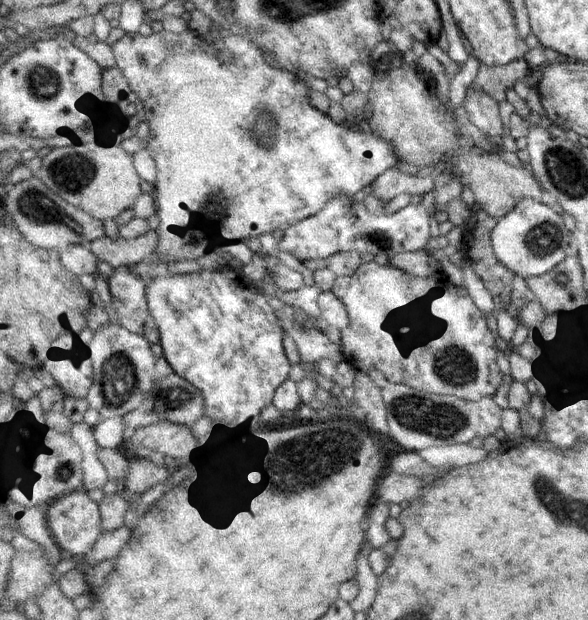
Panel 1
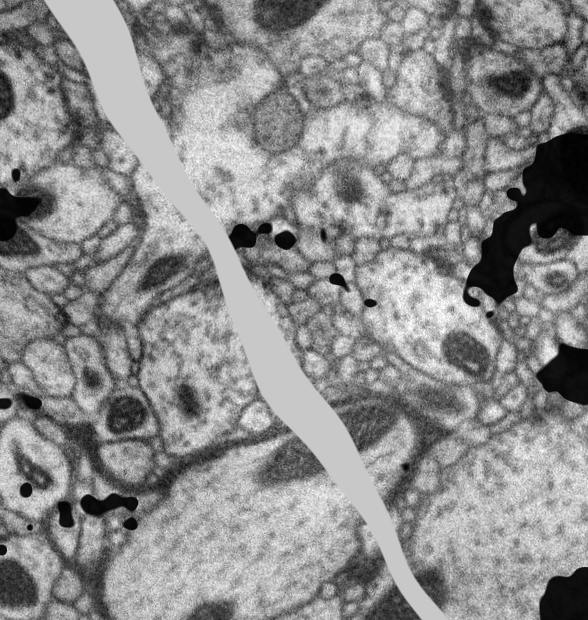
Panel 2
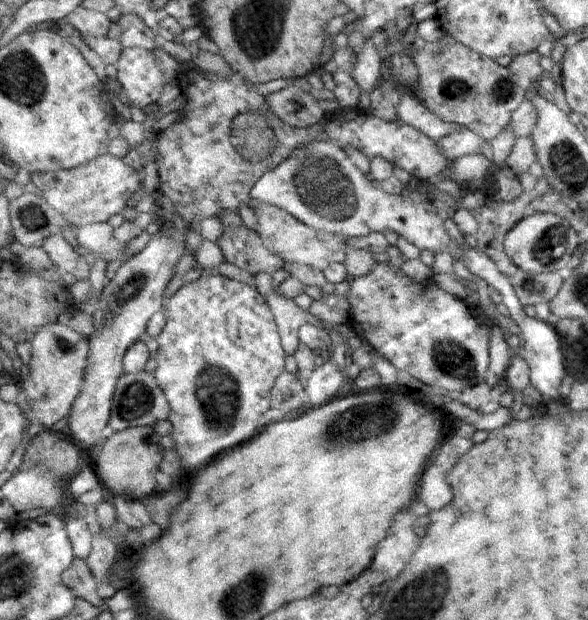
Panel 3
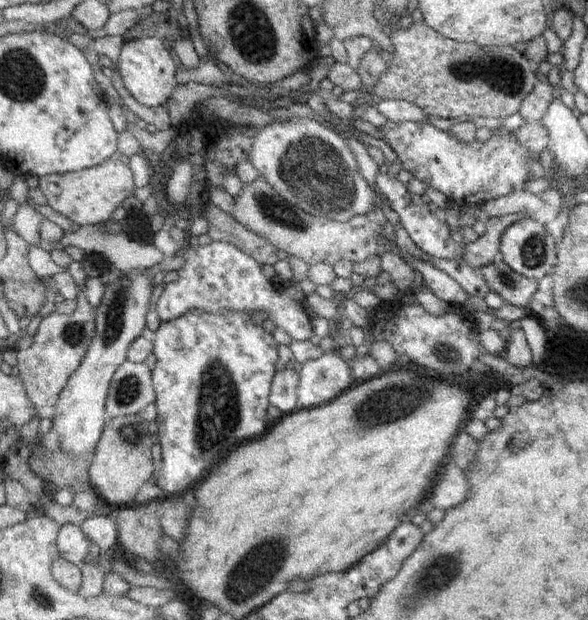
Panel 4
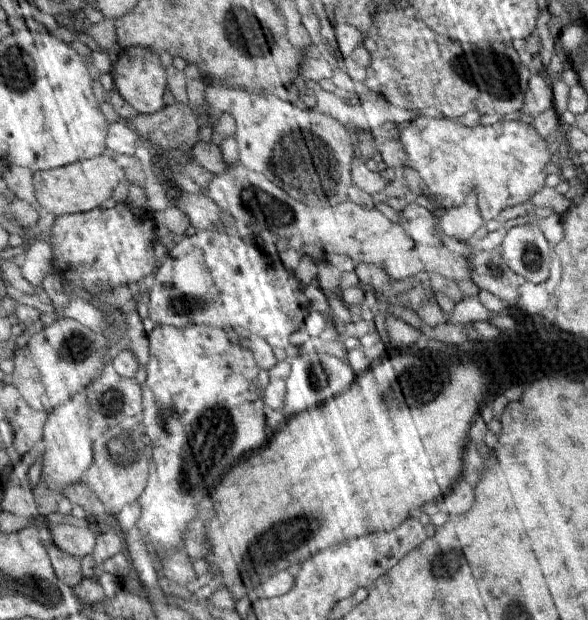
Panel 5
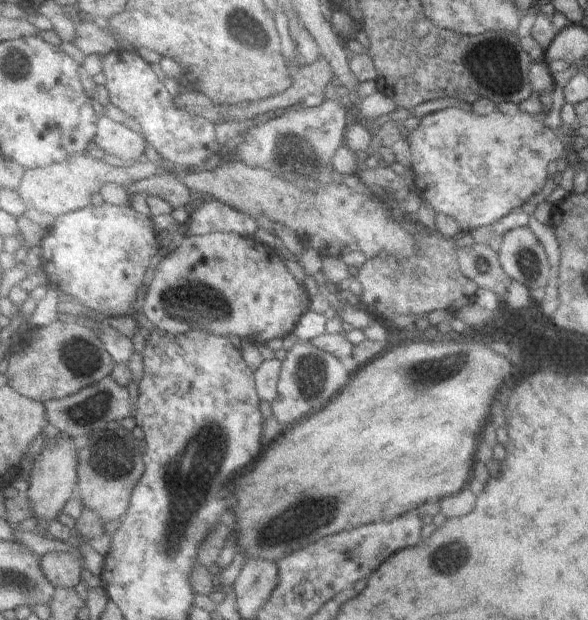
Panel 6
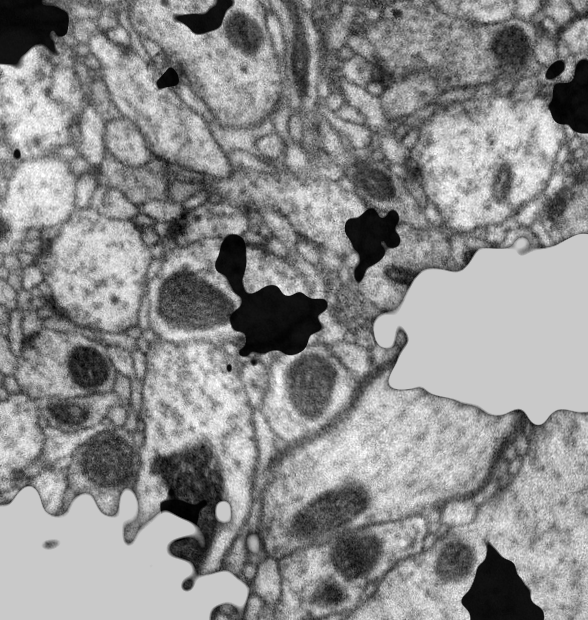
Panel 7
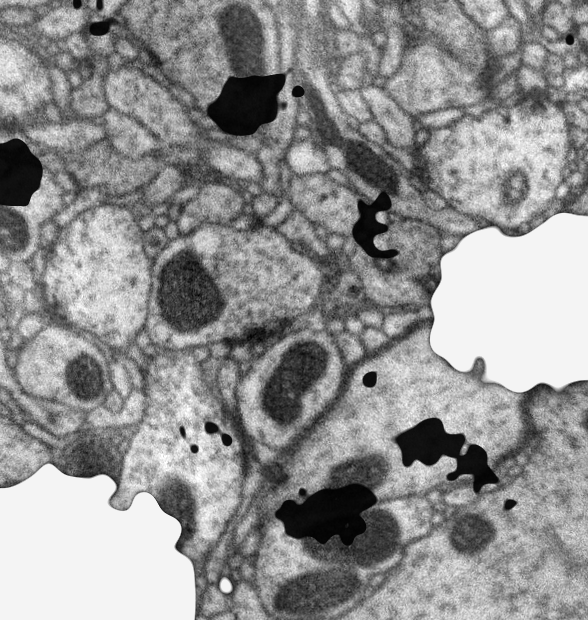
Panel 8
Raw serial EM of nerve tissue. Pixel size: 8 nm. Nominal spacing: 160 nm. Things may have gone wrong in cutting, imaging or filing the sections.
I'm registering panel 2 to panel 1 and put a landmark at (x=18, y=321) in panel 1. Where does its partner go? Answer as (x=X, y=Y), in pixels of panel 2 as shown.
(x=0, y=333)

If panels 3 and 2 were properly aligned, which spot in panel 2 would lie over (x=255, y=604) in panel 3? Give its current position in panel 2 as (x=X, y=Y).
(x=238, y=606)

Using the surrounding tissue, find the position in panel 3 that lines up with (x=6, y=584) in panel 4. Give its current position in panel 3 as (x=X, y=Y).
(x=14, y=581)

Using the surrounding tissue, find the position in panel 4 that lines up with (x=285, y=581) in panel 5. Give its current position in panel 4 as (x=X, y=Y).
(x=282, y=579)

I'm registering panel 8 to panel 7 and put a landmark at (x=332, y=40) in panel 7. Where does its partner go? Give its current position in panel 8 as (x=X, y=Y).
(x=341, y=32)

